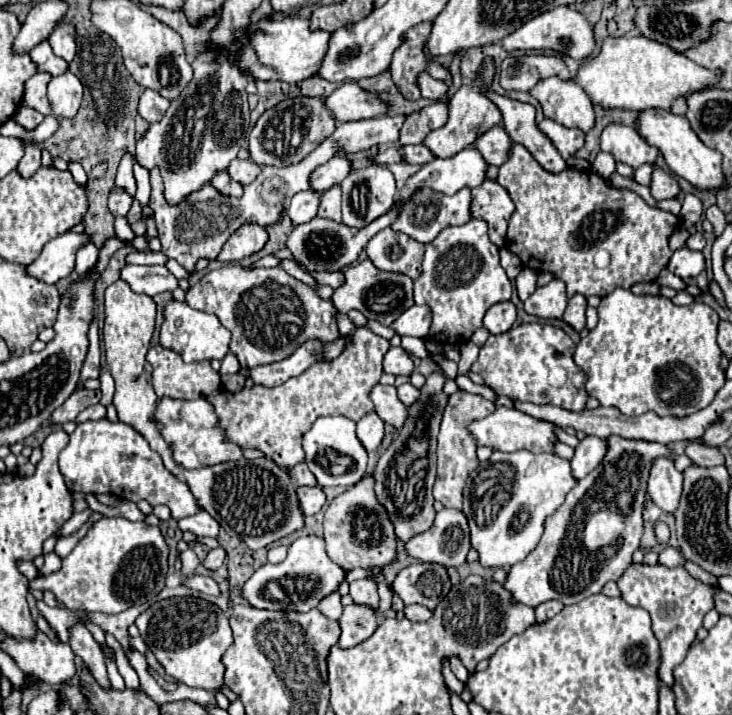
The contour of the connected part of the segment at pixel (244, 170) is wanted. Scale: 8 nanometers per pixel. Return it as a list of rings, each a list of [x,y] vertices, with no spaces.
[[[235,159],[231,161],[227,171],[235,181],[239,181],[241,185],[247,185],[261,173],[261,167],[251,159]]]

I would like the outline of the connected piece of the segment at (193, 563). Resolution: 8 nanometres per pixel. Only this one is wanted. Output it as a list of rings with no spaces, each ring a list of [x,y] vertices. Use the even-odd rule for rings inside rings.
[[[187,549],[187,551],[181,553],[181,563],[183,563],[181,565],[181,573],[187,577],[187,575],[191,575],[197,569],[199,557],[197,557],[197,553],[193,549]]]

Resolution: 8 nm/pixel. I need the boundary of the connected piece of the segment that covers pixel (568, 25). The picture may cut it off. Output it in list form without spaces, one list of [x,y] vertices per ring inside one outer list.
[[[555,7],[551,11],[545,11],[537,17],[533,17],[531,21],[527,21],[523,27],[519,27],[515,33],[507,35],[501,45],[507,51],[515,51],[515,49],[551,49],[557,53],[565,53],[577,61],[585,61],[593,55],[595,49],[595,33],[593,33],[593,23],[589,23],[585,19],[585,15],[581,15],[579,11],[571,9],[571,7]]]

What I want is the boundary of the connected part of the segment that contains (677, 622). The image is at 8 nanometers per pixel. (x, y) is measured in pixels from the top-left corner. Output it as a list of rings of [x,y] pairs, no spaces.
[[[631,563],[623,575],[617,579],[621,589],[621,597],[635,607],[645,609],[651,615],[653,633],[659,641],[661,659],[659,659],[659,677],[671,687],[673,685],[673,667],[683,661],[687,649],[695,641],[695,633],[703,623],[707,611],[715,607],[715,593],[713,585],[705,585],[703,581],[691,577],[681,565],[679,567],[665,567],[661,563],[647,565],[647,563]]]

